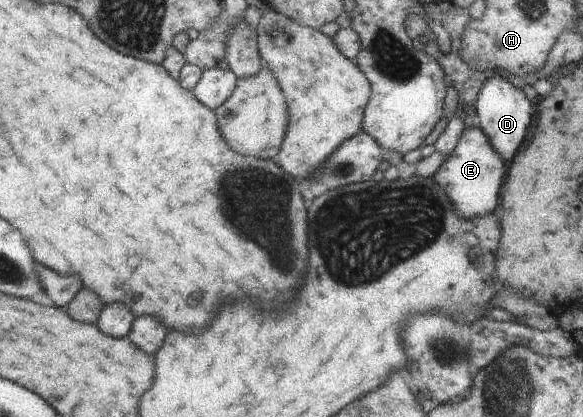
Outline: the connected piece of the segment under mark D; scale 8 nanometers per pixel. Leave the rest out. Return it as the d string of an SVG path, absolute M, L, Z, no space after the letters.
M493 73L493 76L482 84L474 103L478 128L486 136L486 140L490 141L492 150L502 158L502 162L510 160L514 152L527 141L534 122L534 107L521 90L499 77L498 73Z

